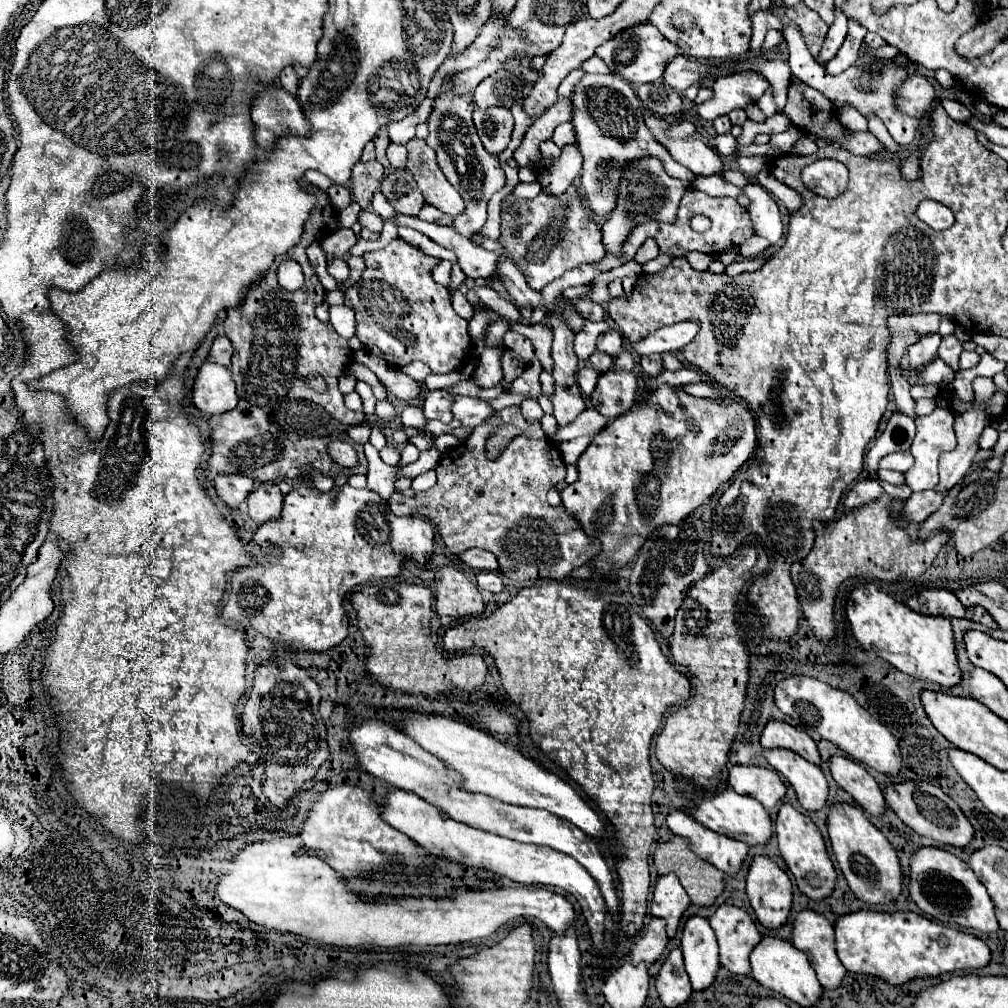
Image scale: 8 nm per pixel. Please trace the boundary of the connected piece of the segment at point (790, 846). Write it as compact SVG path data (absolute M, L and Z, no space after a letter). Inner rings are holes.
M782 804L778 818L776 818L776 838L778 838L780 854L782 854L788 870L794 874L800 892L804 896L812 898L814 902L828 898L836 886L836 872L834 872L832 860L826 852L824 838L822 838L820 830L816 828L816 824L806 814L800 814L792 804Z

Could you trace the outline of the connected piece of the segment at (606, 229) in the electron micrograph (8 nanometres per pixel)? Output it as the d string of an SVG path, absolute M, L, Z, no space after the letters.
M640 160L636 164L630 164L628 168L624 168L616 208L614 208L612 216L608 216L608 220L602 226L604 248L612 254L620 254L622 244L626 240L626 234L640 220L658 218L658 220L670 222L670 224L676 222L676 210L680 204L680 196L684 196L686 190L688 190L688 182L666 176L662 164L658 160Z

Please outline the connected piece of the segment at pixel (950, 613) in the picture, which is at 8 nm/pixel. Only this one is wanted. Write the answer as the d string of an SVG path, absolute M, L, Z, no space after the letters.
M922 590L918 596L912 596L906 602L914 612L924 614L924 616L944 616L944 618L966 618L974 620L978 624L984 624L992 630L998 630L998 624L992 622L992 616L976 606L976 608L966 608L962 602L948 590Z

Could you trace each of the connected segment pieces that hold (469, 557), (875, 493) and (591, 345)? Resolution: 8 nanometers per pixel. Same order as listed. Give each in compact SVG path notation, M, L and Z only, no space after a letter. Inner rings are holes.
M468 548L468 550L460 552L458 558L460 558L464 564L468 564L470 568L474 568L474 570L488 570L488 572L498 570L496 556L492 556L490 552L484 552L484 550L480 550L480 548Z
M860 480L854 484L854 488L848 492L846 500L844 500L844 506L848 510L854 510L854 508L862 508L864 504L868 502L874 502L878 498L884 496L884 488L880 486L880 482L876 480Z
M600 320L600 322L586 322L582 328L580 328L580 332L576 334L576 340L574 340L574 352L576 352L576 356L580 358L580 360L588 360L590 358L590 354L592 354L592 350L596 350L596 338L602 334L602 332L606 332L610 326L608 326L608 322L604 322L604 320Z

